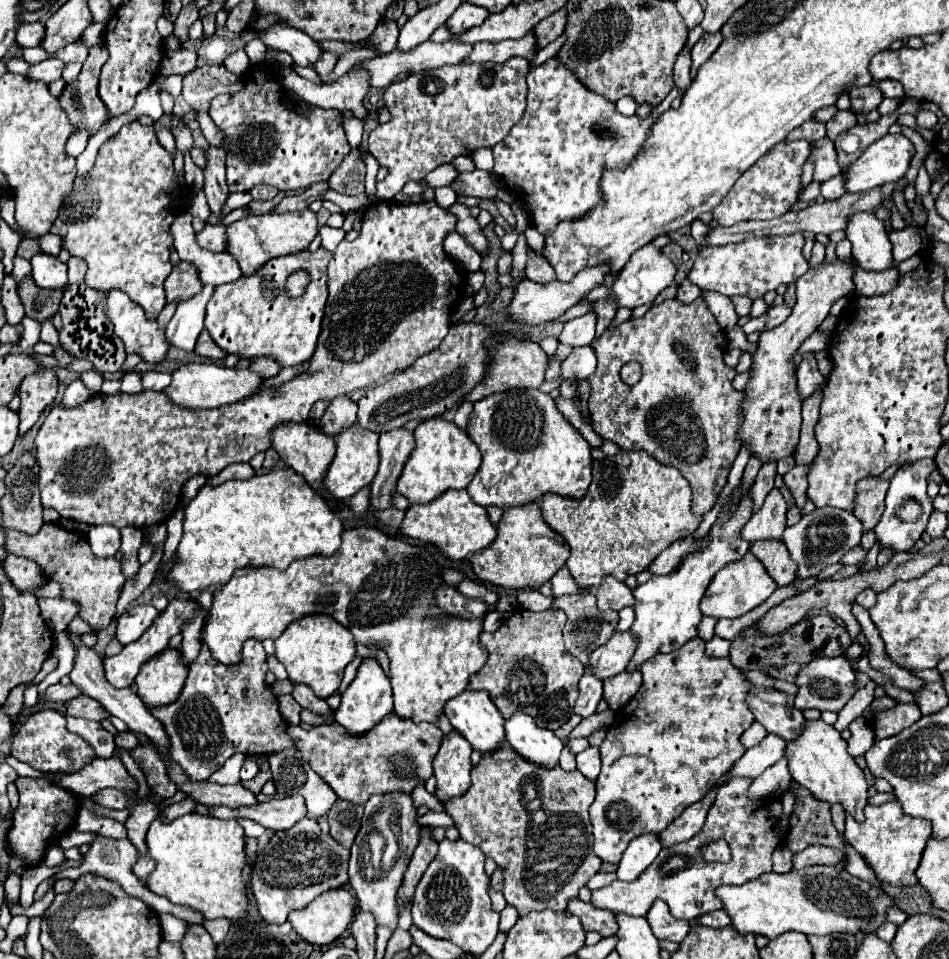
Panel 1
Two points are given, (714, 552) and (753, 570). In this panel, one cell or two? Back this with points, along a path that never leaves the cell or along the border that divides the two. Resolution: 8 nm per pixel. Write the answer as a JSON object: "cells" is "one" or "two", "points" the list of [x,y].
{"cells":"two","points":[[703,615],[700,604],[714,576],[722,568],[727,568],[731,563],[741,560],[749,551]]}

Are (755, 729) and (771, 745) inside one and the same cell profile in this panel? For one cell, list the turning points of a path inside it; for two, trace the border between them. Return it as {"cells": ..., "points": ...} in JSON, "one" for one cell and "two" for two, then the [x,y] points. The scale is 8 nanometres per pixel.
{"cells":"two","points":[[747,749],[750,749],[752,748],[752,746],[755,746],[757,743],[760,743],[769,733]]}

